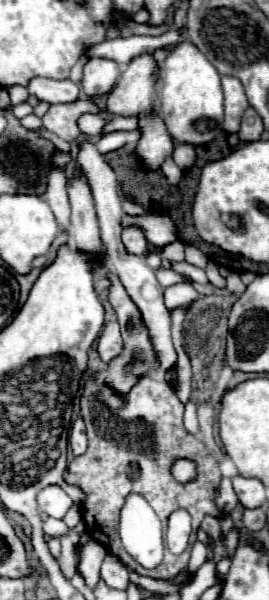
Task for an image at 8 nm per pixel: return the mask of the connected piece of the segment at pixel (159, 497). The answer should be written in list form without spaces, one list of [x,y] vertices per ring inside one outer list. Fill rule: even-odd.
[[[92,377],[84,387],[80,409],[82,419],[86,423],[88,449],[84,455],[76,457],[68,465],[64,481],[80,487],[86,495],[86,499],[82,501],[82,519],[86,523],[86,533],[100,545],[104,545],[132,571],[152,579],[174,581],[188,567],[190,549],[182,555],[174,555],[166,549],[164,561],[156,569],[144,569],[126,553],[126,549],[120,543],[120,507],[128,493],[140,493],[148,499],[148,503],[154,507],[164,525],[172,511],[186,509],[192,515],[194,531],[190,543],[194,543],[196,531],[200,529],[200,523],[206,515],[222,517],[220,509],[214,503],[222,479],[218,461],[212,457],[212,453],[198,437],[190,435],[184,429],[184,405],[178,401],[174,387],[168,383],[158,383],[152,377],[142,377],[128,393],[128,397],[116,397],[116,393],[108,389],[108,385],[96,383],[96,377]],[[176,459],[192,459],[196,463],[196,477],[192,481],[178,483],[172,477],[170,469]]]

